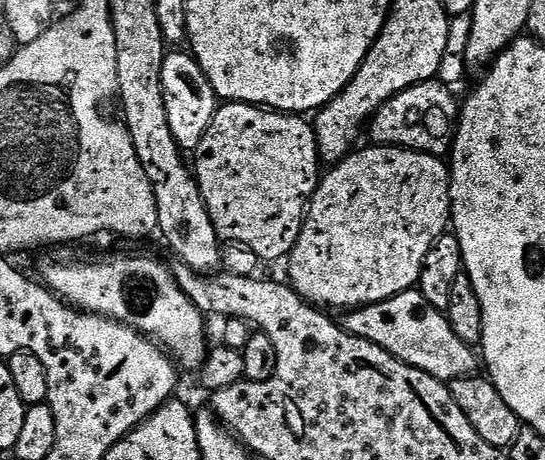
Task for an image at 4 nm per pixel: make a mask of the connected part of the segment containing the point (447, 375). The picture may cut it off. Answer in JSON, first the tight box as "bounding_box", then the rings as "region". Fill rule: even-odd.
{"bounding_box":[344,288,480,384],"region":[[[417,288],[371,306],[351,309],[346,316],[344,329],[349,334],[384,348],[393,358],[420,368],[428,372],[428,376],[436,376],[441,382],[449,384],[455,378],[469,378],[477,371],[474,369],[478,362],[480,366],[475,347],[464,344],[464,340],[460,340],[460,336],[452,332],[452,324],[446,319],[445,313],[428,304],[422,291]]]}

